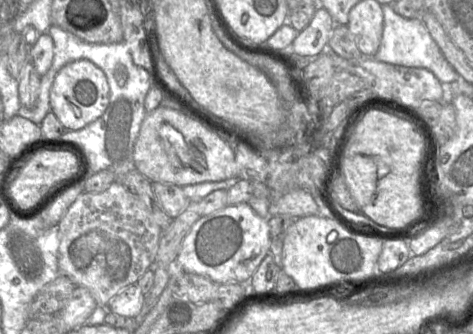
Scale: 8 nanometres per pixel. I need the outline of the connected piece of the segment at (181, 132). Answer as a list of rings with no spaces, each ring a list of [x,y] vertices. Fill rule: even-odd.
[[[160,106],[146,114],[134,144],[135,169],[151,182],[179,187],[237,178],[233,143],[187,113]]]

